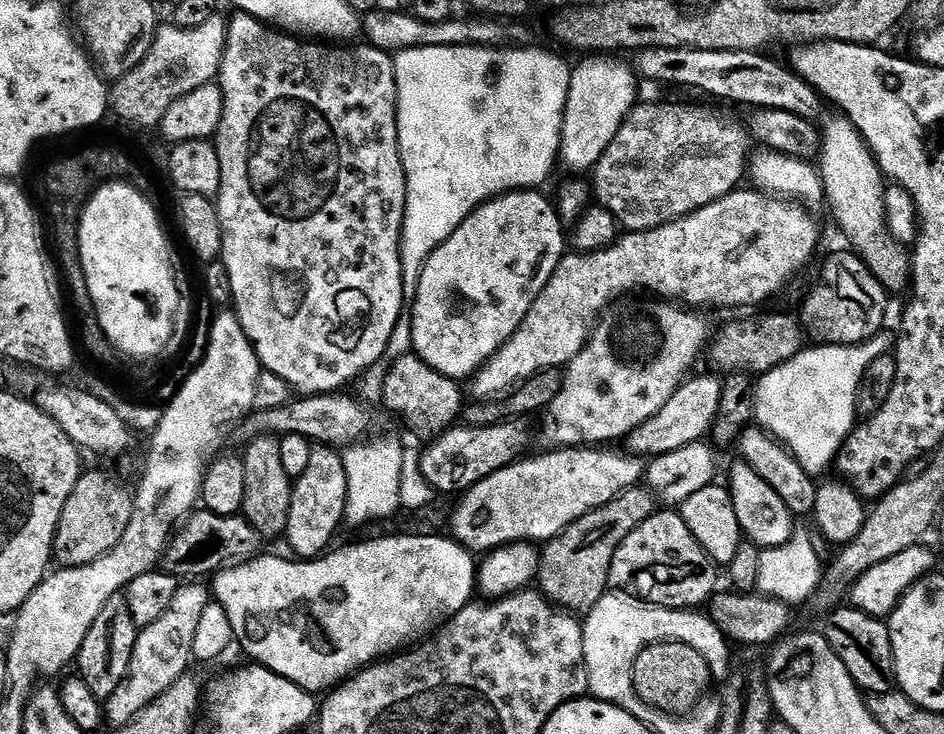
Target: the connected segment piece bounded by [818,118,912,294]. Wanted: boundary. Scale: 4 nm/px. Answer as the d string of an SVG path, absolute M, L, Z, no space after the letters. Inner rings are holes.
M847 118L832 120L822 128L822 161L819 173L824 178L826 185L827 203L832 203L836 208L836 218L840 222L841 228L848 235L848 240L853 244L859 259L863 260L872 273L880 282L894 294L900 294L906 282L912 278L912 260L906 254L907 249L903 244L895 239L890 227L890 211L888 212L888 192L884 189L886 177L881 172L873 152L868 147L864 137L859 130Z

